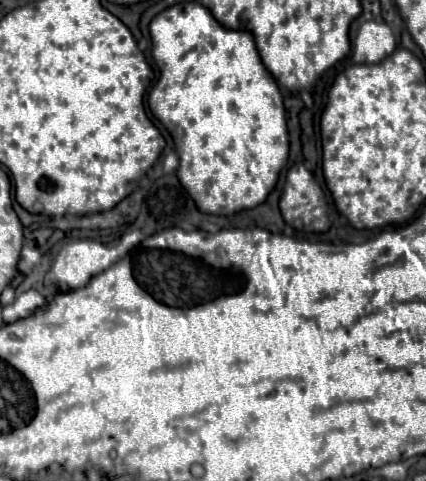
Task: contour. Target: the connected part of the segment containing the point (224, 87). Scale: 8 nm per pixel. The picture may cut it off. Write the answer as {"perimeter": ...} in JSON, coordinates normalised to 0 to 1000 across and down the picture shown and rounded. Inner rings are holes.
{"perimeter":[[[434,2],[369,27],[350,48],[359,127],[378,148],[373,173],[350,193],[359,239],[392,264],[420,322],[420,376],[477,443],[542,447],[603,430],[646,389],[678,318],[669,222],[650,168],[617,135],[594,73],[523,56],[467,2]]]}

